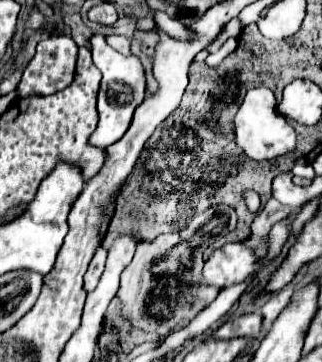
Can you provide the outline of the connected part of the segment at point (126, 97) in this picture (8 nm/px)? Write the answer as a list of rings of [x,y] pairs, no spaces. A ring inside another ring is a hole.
[[[93,34],[91,38],[91,52],[95,66],[103,72],[101,88],[99,88],[99,100],[97,100],[97,112],[99,112],[99,124],[95,132],[91,134],[91,144],[95,146],[109,146],[117,142],[125,130],[129,128],[129,122],[133,118],[133,110],[143,102],[145,98],[145,74],[139,58],[135,56],[123,56],[117,50],[113,50],[103,34]]]

